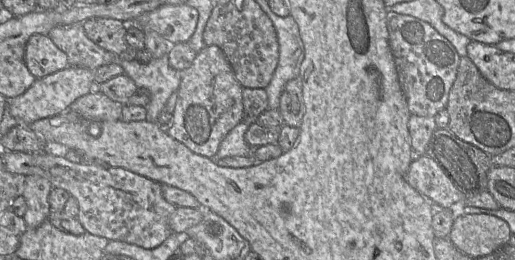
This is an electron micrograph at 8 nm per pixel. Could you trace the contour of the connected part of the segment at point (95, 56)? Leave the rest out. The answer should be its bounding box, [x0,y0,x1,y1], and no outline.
[47,23,120,70]

